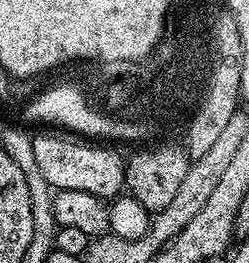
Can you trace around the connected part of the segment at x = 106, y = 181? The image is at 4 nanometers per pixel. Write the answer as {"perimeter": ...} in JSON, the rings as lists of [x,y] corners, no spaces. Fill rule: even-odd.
{"perimeter":[[[39,131],[31,138],[33,143],[33,155],[37,158],[37,164],[41,167],[41,175],[50,183],[52,190],[68,189],[69,191],[89,191],[89,195],[110,199],[125,189],[123,171],[125,168],[124,154],[119,154],[118,148],[107,143],[96,143],[91,139],[84,139],[78,135],[68,135],[63,131]]]}

